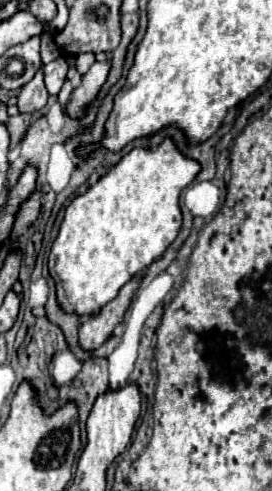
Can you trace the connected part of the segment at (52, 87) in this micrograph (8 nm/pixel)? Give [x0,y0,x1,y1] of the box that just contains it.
[43,58,67,94]

